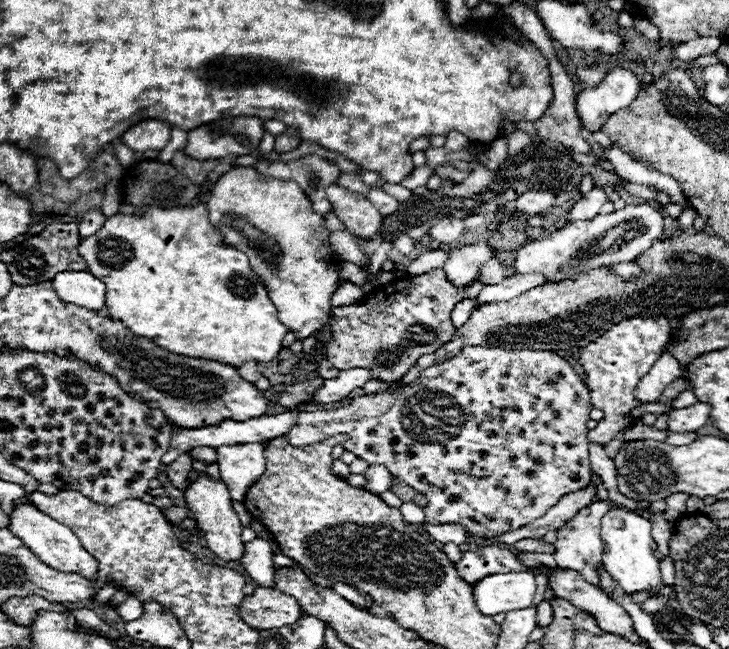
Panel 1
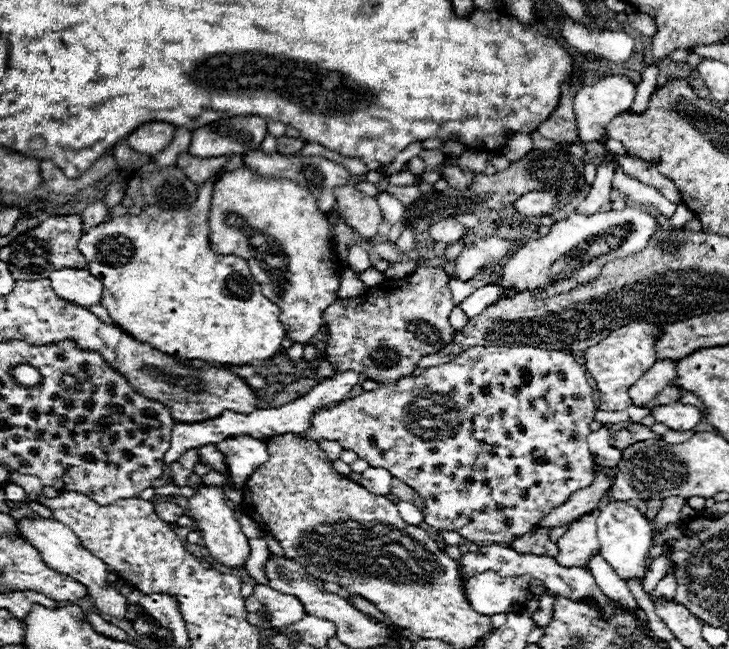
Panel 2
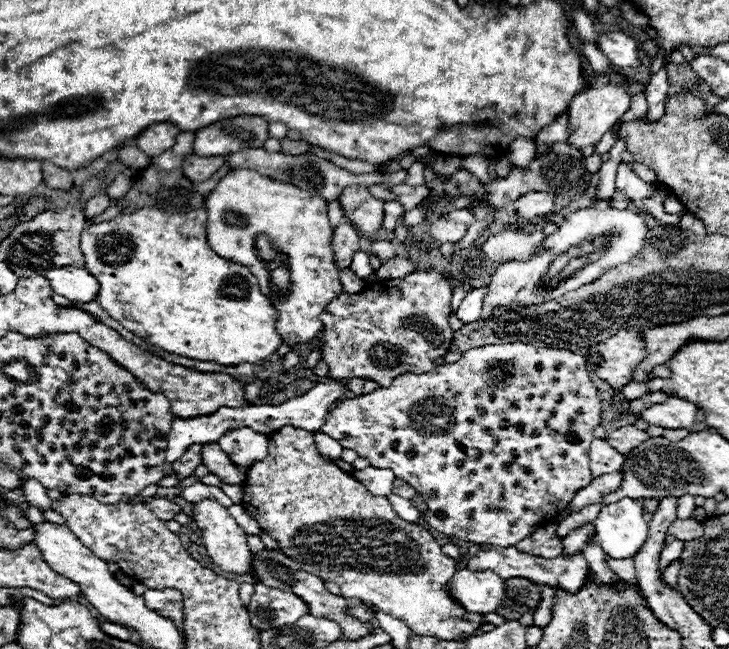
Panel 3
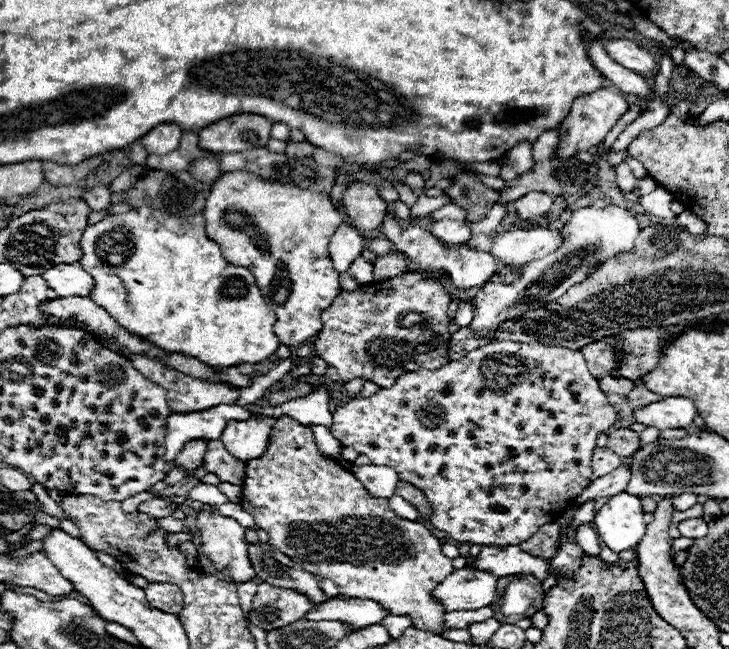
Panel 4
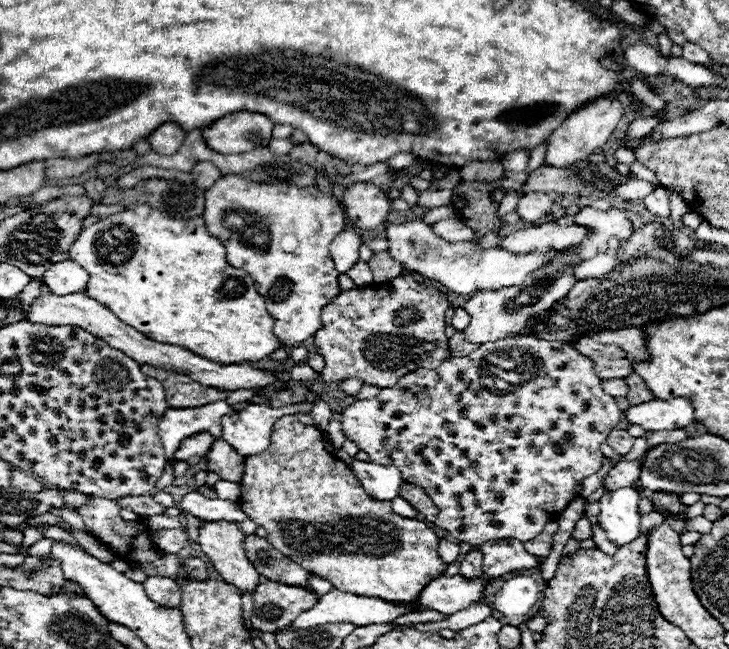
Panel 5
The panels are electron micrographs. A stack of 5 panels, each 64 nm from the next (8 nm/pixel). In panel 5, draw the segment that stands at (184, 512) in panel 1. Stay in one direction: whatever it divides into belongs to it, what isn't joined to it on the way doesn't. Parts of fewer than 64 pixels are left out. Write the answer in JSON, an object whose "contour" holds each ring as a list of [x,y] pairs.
{"contour":[[[126,496],[116,500],[120,506],[132,508],[138,516],[154,516],[154,514],[164,514],[166,508],[158,502],[154,502],[150,496]]]}

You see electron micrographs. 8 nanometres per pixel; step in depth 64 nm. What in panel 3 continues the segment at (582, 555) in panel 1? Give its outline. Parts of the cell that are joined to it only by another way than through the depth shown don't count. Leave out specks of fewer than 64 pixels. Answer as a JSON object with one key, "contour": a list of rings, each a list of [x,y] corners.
{"contour":[[[592,522],[572,530],[568,536],[562,538],[562,556],[564,558],[570,558],[574,554],[580,554],[582,548],[596,536],[596,528]]]}

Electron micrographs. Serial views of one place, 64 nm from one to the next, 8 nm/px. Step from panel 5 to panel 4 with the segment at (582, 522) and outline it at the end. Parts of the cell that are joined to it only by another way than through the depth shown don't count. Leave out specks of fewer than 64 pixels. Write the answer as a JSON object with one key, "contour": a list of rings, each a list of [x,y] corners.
{"contour":[[[582,524],[582,526],[576,530],[576,542],[580,542],[584,554],[590,554],[590,556],[600,554],[598,534],[596,534],[596,530],[592,528],[592,524]]]}

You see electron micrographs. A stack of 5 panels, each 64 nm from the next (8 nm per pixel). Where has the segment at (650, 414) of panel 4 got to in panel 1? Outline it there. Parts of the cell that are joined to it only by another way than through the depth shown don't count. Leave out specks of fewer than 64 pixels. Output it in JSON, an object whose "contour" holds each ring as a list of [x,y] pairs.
{"contour":[[[698,402],[688,408],[672,408],[670,420],[668,420],[668,430],[670,432],[696,432],[700,430],[708,418],[710,418],[710,406],[704,402]]]}

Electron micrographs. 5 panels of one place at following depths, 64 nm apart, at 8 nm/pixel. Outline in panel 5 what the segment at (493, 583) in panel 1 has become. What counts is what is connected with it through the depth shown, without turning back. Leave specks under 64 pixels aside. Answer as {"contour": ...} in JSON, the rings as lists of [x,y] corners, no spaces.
{"contour":[[[462,574],[456,576],[444,576],[436,578],[436,582],[430,582],[422,590],[422,604],[438,610],[442,614],[454,614],[458,610],[464,610],[472,604],[482,602],[484,588],[488,586],[488,578],[464,578]]]}

